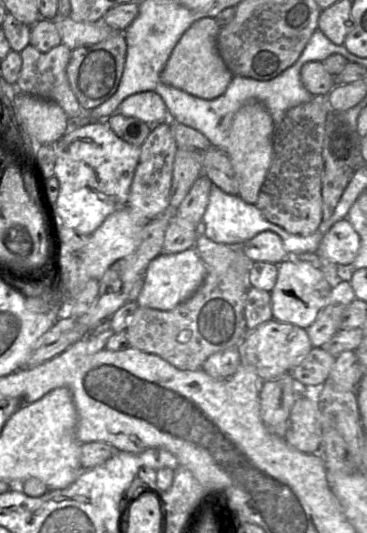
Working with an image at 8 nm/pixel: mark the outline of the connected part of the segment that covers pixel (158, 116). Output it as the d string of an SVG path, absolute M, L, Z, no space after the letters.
M153 91L131 94L121 102L117 112L140 119L151 126L171 120L161 96Z

